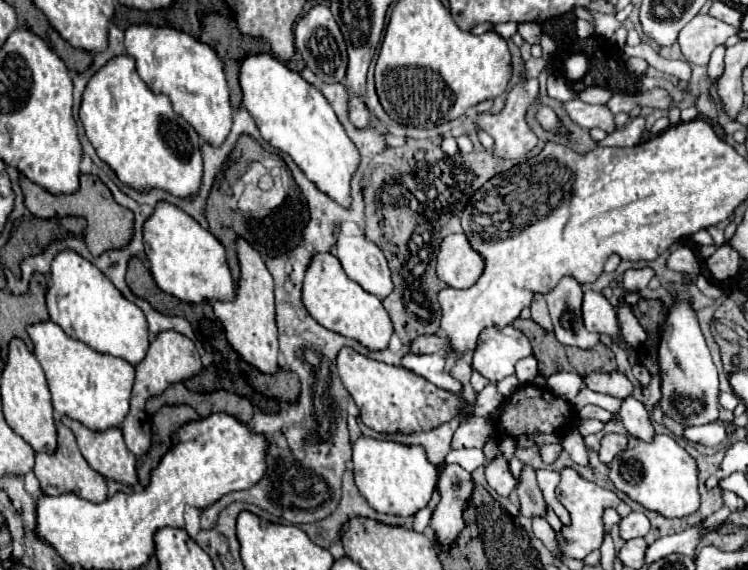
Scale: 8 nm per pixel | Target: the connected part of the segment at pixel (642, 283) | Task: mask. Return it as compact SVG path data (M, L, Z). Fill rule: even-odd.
M639 268L639 270L627 270L625 276L623 276L623 286L629 290L629 292L635 292L635 290L641 290L641 288L647 288L649 280L655 276L655 270L653 268Z

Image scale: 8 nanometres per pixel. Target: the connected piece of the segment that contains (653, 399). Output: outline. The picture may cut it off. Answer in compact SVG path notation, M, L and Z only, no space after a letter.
M653 374L647 386L641 386L641 396L643 396L643 404L647 410L653 410L655 404L659 404L661 400L661 374Z

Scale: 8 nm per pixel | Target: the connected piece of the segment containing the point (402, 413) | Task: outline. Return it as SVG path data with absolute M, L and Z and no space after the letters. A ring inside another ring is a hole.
M347 346L341 348L337 354L337 370L345 390L353 396L361 412L363 424L377 432L429 430L451 420L463 406L463 402L453 392L437 388L423 376L417 376L403 366L389 366L385 362L377 362Z

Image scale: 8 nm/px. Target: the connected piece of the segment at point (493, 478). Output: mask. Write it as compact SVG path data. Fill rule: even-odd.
M495 458L491 464L485 466L487 482L493 490L497 490L501 496L509 496L515 490L515 476L509 470L509 462L505 458Z

